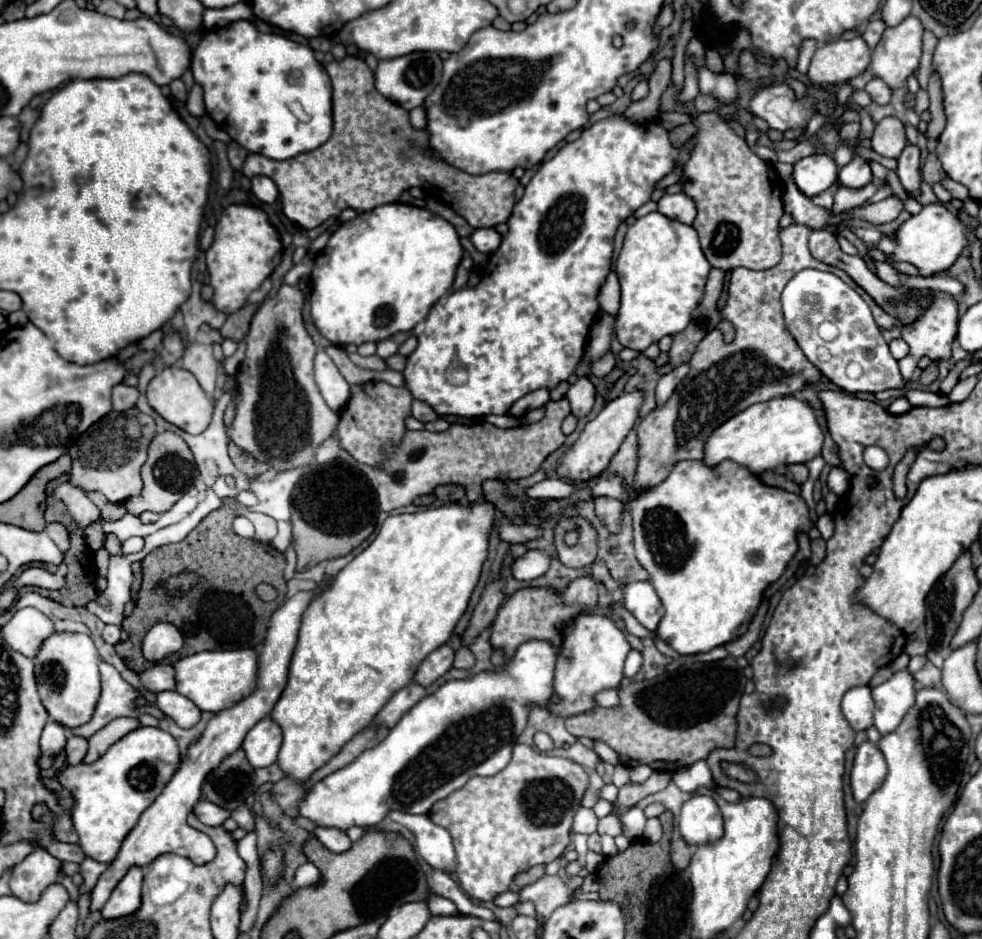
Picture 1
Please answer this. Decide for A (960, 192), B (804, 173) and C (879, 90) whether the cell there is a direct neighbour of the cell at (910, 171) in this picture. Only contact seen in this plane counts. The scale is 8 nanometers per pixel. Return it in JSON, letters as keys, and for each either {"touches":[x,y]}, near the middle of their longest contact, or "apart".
{"A":"apart","B":"apart","C":"apart"}

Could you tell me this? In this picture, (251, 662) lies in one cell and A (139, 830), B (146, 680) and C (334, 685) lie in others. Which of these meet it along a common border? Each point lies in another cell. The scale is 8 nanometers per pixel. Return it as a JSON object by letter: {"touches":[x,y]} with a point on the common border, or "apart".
{"A":{"touches":[247,694]},"B":{"touches":[173,676]},"C":"apart"}

